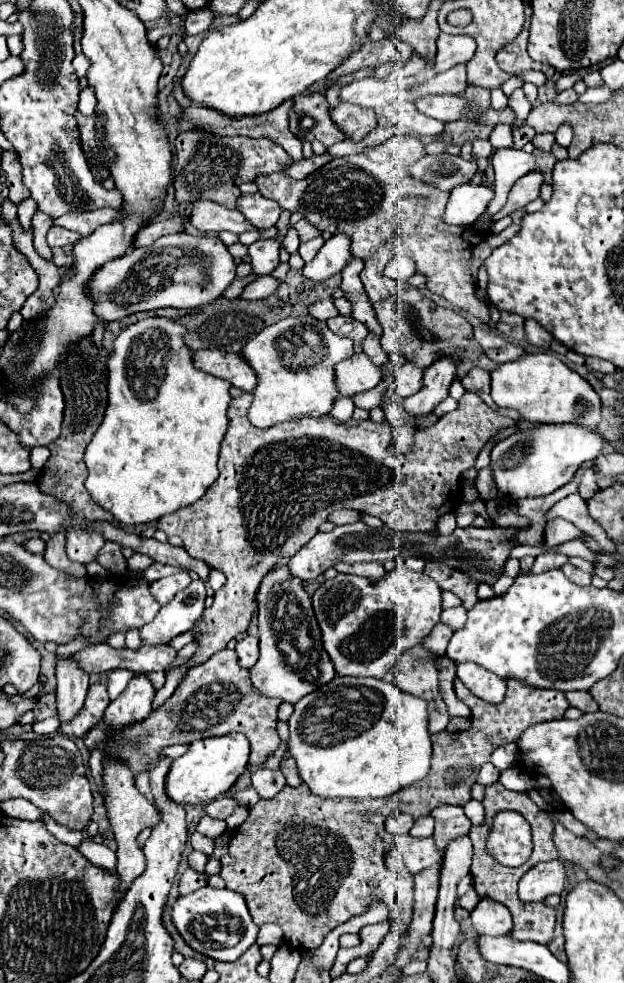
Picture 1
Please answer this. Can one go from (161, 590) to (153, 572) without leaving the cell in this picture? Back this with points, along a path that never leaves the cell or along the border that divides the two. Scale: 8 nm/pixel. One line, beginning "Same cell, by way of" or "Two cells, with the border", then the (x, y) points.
Two cells, with the border (149, 581), (156, 581), (165, 578), (166, 576), (171, 576), (172, 574), (185, 571)

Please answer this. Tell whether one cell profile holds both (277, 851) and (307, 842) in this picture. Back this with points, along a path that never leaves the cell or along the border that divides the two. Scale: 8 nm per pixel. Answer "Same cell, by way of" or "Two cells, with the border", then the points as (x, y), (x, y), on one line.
Same cell, by way of (292, 849)

